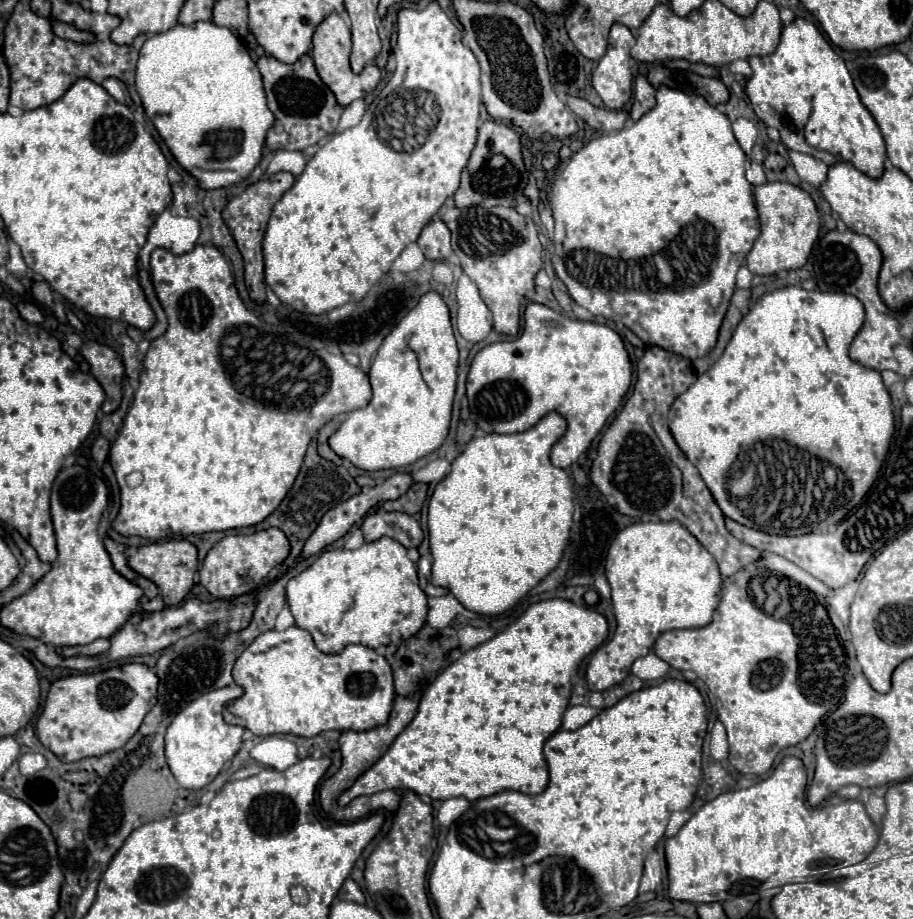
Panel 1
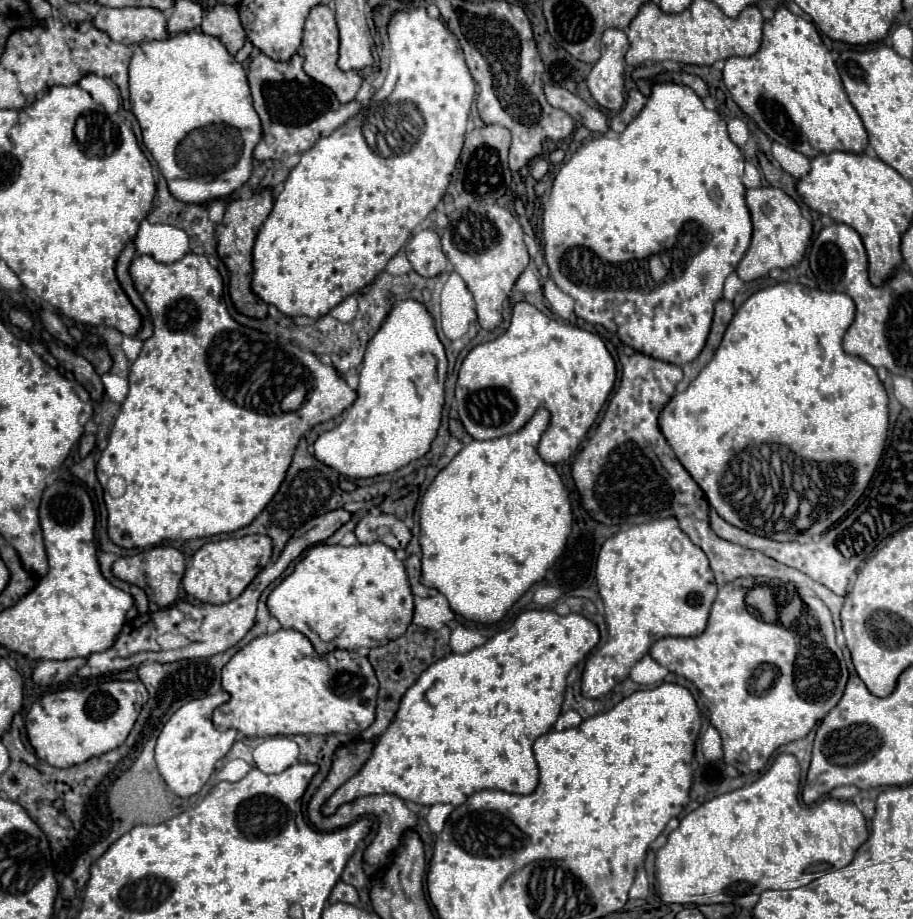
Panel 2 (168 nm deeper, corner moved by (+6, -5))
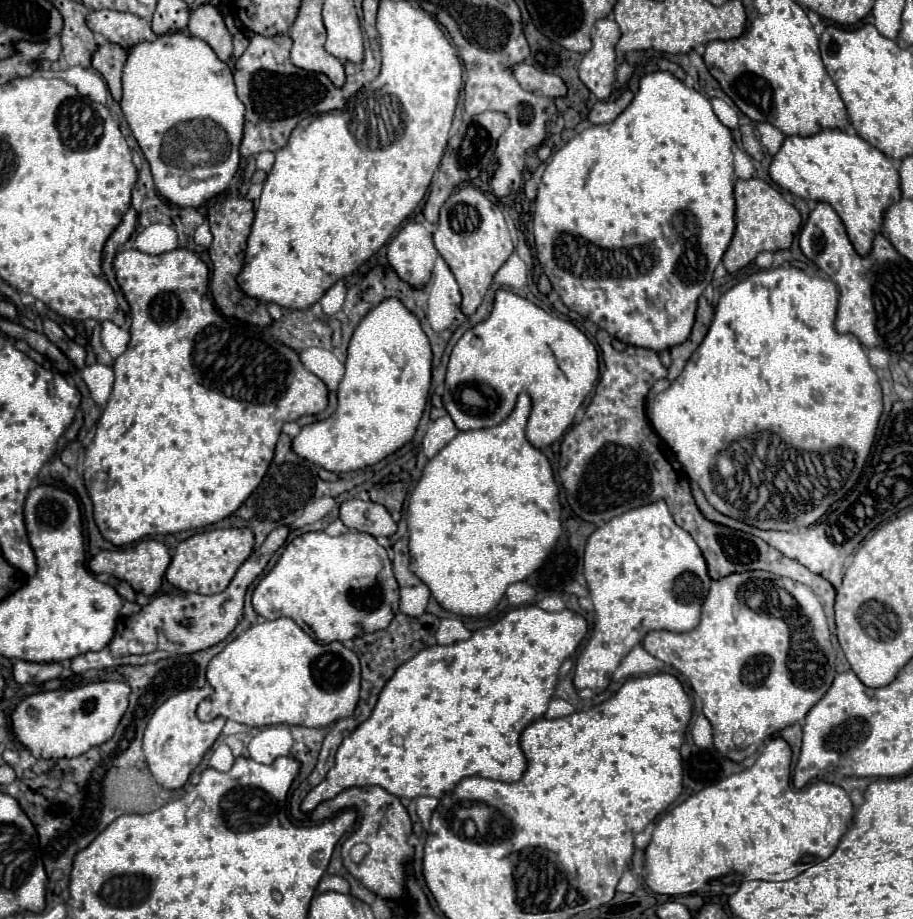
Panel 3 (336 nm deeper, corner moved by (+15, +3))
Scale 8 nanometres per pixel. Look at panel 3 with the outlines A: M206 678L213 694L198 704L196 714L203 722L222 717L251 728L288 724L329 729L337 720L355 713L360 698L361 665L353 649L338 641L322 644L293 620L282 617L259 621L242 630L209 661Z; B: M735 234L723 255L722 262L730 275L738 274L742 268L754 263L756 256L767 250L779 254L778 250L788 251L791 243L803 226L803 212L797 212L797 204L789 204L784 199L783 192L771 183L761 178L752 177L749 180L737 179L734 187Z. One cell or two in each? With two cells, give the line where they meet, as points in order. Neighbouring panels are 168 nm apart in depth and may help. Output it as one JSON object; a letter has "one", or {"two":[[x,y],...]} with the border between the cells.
{"A":"one","B":"one"}

